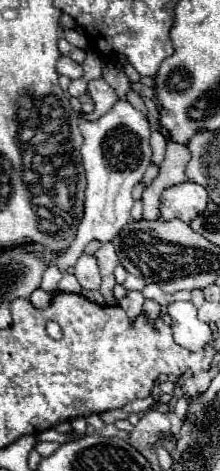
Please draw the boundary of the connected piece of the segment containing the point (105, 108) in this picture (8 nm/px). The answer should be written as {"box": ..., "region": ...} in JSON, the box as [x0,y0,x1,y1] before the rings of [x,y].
{"box":[86,79,118,119],"region":[[[92,79],[92,81],[88,83],[88,93],[90,93],[90,97],[94,99],[94,107],[96,107],[96,109],[94,109],[94,113],[86,115],[86,119],[98,119],[98,117],[102,117],[102,115],[108,113],[108,111],[114,107],[114,103],[118,101],[114,89],[112,89],[104,79]]]}

